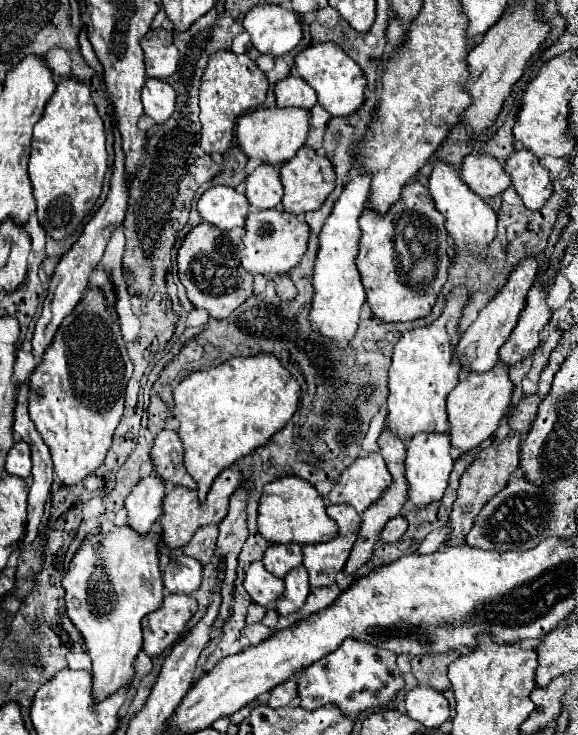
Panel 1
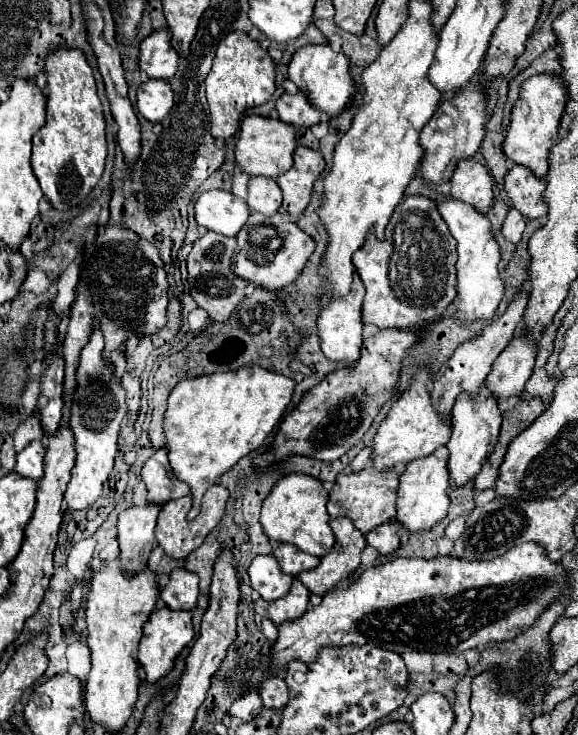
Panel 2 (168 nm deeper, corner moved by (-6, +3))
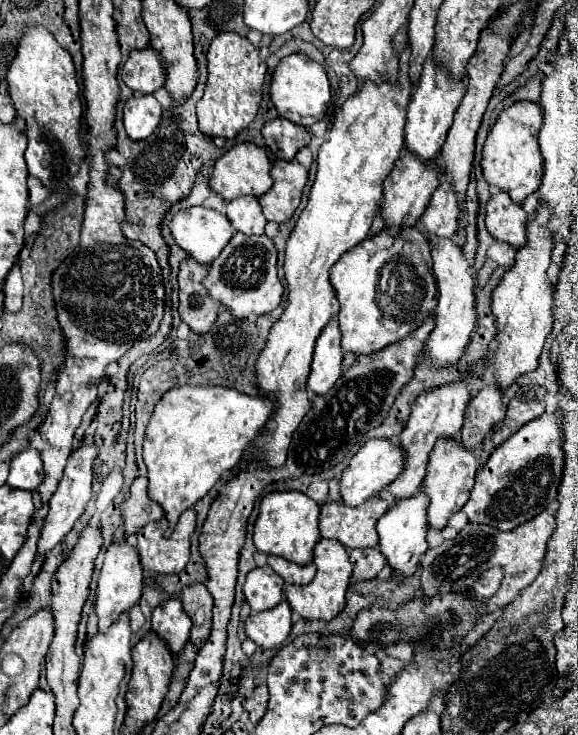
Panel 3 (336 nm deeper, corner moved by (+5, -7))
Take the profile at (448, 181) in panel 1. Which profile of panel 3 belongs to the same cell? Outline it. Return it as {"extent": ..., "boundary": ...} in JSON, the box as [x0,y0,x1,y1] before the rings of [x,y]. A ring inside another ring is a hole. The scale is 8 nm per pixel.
{"extent":[424,239,476,367],"boundary":[[[434,239],[432,247],[432,259],[434,259],[434,275],[438,281],[438,305],[436,305],[436,327],[430,333],[426,341],[424,355],[432,359],[434,365],[446,367],[448,363],[456,363],[472,333],[476,331],[476,293],[474,293],[474,275],[472,267],[462,251],[462,247],[454,239]]]}

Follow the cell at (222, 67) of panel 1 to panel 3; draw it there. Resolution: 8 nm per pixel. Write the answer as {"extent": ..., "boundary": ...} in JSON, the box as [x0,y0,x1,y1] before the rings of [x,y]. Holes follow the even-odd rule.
{"extent":[198,33,266,139],"boundary":[[[220,33],[212,39],[208,57],[208,81],[204,95],[198,101],[200,131],[208,137],[234,139],[244,127],[248,127],[262,101],[262,85],[266,79],[266,63],[258,57],[258,49],[236,33]]]}

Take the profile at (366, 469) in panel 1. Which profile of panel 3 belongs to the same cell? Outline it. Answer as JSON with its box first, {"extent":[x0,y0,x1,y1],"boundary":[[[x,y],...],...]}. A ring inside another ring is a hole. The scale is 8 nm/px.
{"extent":[320,497,388,549],"boundary":[[[372,497],[358,507],[348,507],[342,501],[324,503],[320,507],[320,533],[328,539],[340,539],[348,549],[374,547],[378,543],[376,521],[386,513],[388,501]]]}

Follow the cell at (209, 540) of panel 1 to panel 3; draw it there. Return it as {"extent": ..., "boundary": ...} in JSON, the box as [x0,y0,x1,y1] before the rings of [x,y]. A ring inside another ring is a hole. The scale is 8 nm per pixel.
{"extent":[182,581,214,643],"boundary":[[[196,581],[188,587],[184,587],[182,605],[184,605],[184,611],[188,613],[188,617],[192,619],[192,631],[190,631],[192,643],[206,641],[210,635],[212,607],[214,607],[214,599],[212,599],[210,591],[206,589],[206,585]]]}

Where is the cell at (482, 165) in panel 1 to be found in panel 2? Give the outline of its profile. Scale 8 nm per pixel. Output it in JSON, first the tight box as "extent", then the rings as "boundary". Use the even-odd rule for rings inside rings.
{"extent":[449,159,493,213],"boundary":[[[473,159],[461,161],[451,175],[449,197],[471,205],[479,213],[487,213],[493,201],[493,177],[487,167]]]}

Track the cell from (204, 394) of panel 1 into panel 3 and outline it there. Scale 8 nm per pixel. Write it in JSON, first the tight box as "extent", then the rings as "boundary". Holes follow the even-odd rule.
{"extent":[144,385,274,535],"boundary":[[[184,385],[184,387],[174,387],[162,395],[162,399],[156,403],[156,409],[146,429],[144,463],[148,467],[148,481],[150,481],[148,495],[162,505],[166,517],[170,519],[168,535],[174,531],[180,515],[188,507],[194,507],[216,485],[222,473],[230,471],[240,461],[244,449],[258,437],[260,429],[272,417],[272,413],[274,413],[274,403],[268,397],[246,395],[234,387]]]}

